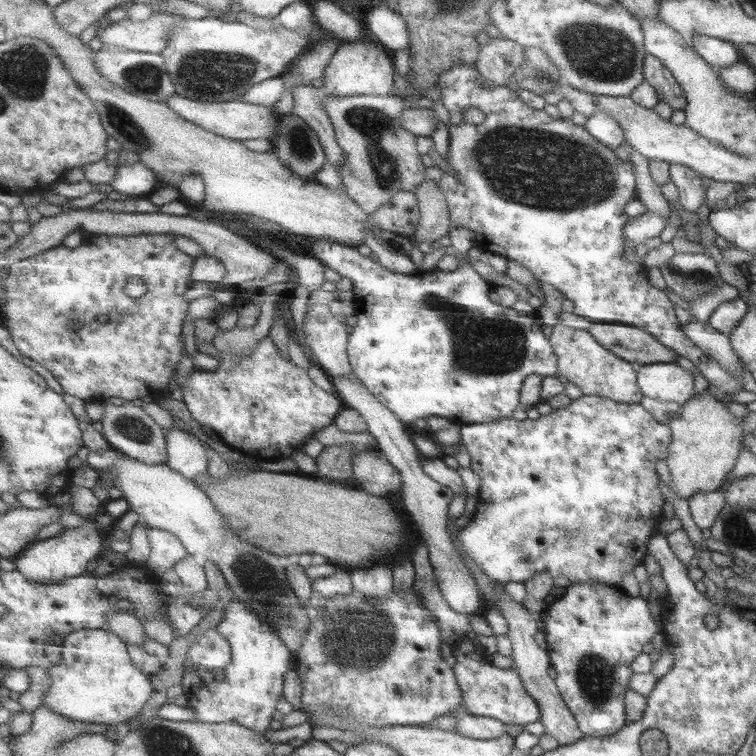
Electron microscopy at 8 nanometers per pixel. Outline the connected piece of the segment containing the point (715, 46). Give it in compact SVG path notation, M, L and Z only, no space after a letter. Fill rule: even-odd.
M705 34L693 36L691 44L695 52L715 69L731 66L739 53L732 43Z

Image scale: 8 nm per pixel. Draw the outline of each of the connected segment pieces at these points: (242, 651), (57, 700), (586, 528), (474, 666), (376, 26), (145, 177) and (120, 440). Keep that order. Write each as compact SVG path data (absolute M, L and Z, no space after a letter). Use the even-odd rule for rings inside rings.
M237 596L231 601L229 608L225 610L223 619L217 625L217 629L229 639L233 649L232 663L225 669L225 678L212 683L205 683L203 688L188 693L187 706L194 711L196 721L220 724L220 723L237 723L249 728L259 734L271 730L271 720L277 710L277 704L281 697L285 696L285 677L289 669L289 656L292 655L281 635L273 625L267 621L259 619L259 615L249 609L245 603L241 603Z
M108 628L73 631L58 652L62 659L57 665L48 665L51 686L42 705L64 718L114 728L141 712L149 698L155 700L151 676L133 662L128 644Z
M581 395L577 399L571 399L567 406L552 409L545 415L539 415L535 420L526 418L516 420L511 417L503 417L489 423L465 423L460 426L460 435L470 456L470 468L480 477L481 487L479 491L480 505L475 516L470 522L460 529L458 540L455 541L455 550L458 554L465 552L479 567L481 572L496 583L511 585L515 582L524 584L535 576L535 572L547 572L556 582L571 583L603 583L619 586L621 577L631 573L637 563L645 558L645 545L647 539L658 531L658 524L663 518L661 506L663 497L658 487L659 476L655 472L655 460L667 457L667 445L671 441L671 430L666 423L657 422L639 403L625 404L615 402L609 398L595 395Z
M459 637L452 646L452 651L456 658L454 670L464 693L461 708L464 707L471 715L487 716L507 725L524 726L540 719L537 700L527 691L517 668L497 668L491 662L491 656L477 650L475 640L466 637Z
M387 4L362 12L372 37L393 52L411 48L411 32L406 21Z
M137 162L134 164L124 163L119 166L111 185L115 191L132 198L147 197L161 186L161 182L153 169Z
M100 399L103 406L103 416L100 420L103 424L101 434L108 444L120 451L124 451L129 457L147 462L147 464L166 464L169 460L167 430L162 428L141 408L131 401L123 402L119 406L111 404L107 399Z

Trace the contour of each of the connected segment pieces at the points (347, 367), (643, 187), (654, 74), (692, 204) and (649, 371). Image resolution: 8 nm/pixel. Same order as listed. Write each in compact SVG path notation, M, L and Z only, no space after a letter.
M310 304L303 318L303 332L324 374L349 376L354 372L348 354L352 332L333 314L330 305Z
M633 147L629 148L629 162L633 164L633 176L635 176L636 198L645 205L647 212L659 214L667 223L671 208L662 195L660 186L653 182L649 174L648 161Z
M646 53L642 64L642 76L645 82L652 86L657 92L659 100L665 100L672 110L683 110L685 108L685 95L681 91L681 85L675 81L671 71L655 58L652 54Z
M669 163L670 181L677 187L679 204L687 212L695 213L705 198L705 186L695 171L681 164Z
M652 363L635 367L636 383L642 396L683 405L694 395L693 374L680 368L677 363Z

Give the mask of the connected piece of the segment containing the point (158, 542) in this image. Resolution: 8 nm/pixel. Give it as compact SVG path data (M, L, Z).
M149 528L148 536L153 553L147 563L151 570L159 576L165 571L173 569L175 564L190 555L181 539L168 530Z

